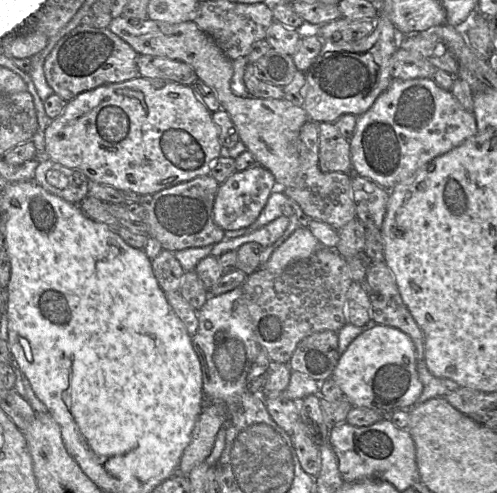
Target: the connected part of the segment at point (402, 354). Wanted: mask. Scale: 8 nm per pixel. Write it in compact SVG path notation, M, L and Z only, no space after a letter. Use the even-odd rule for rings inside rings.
M381 324L368 328L350 343L345 352L340 355L331 377L354 407L370 408L387 417L396 410L409 410L413 407L423 389L412 339L397 328Z

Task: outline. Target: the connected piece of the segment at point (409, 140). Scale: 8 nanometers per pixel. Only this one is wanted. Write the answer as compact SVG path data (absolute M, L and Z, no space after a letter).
M393 78L372 106L357 118L355 131L350 139L352 172L391 190L395 185L409 180L434 158L459 146L477 132L474 113L465 110L452 93L439 87L433 78Z

